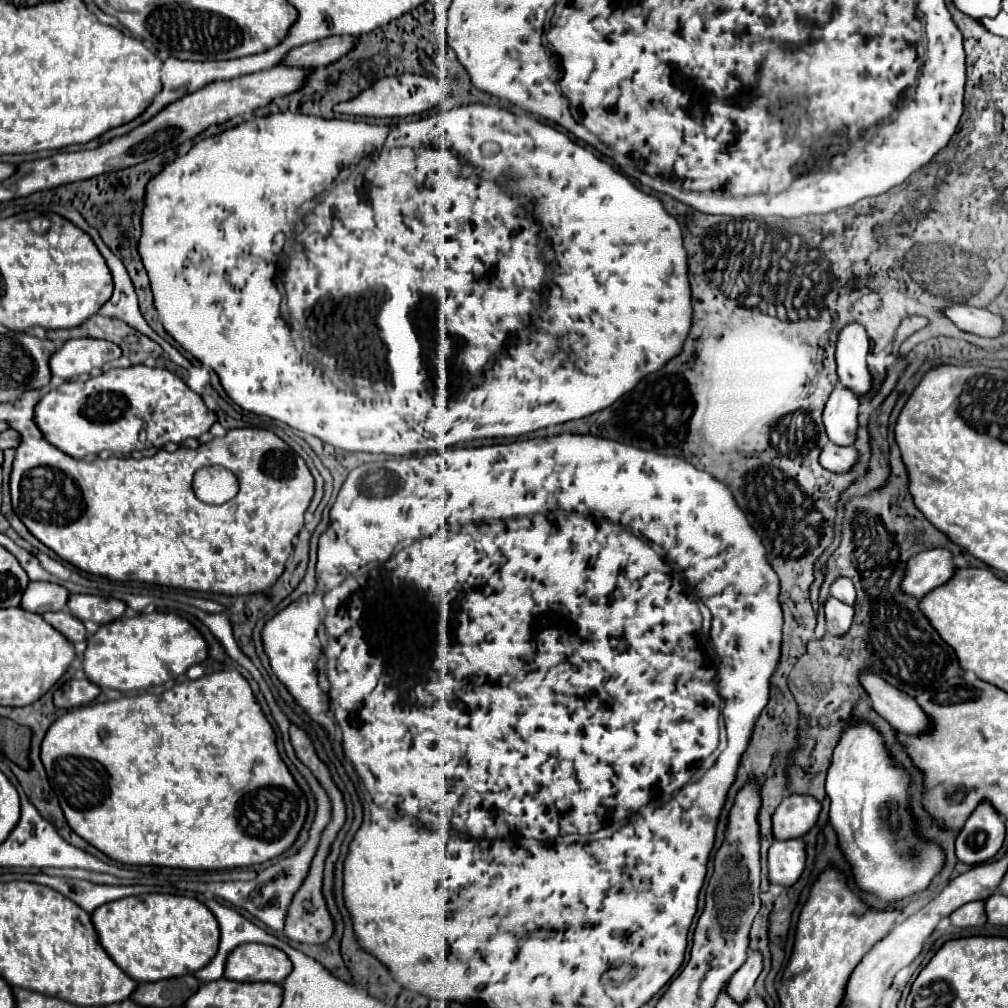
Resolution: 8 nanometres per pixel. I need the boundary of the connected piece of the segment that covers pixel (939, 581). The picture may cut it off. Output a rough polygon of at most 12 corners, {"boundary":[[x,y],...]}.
{"boundary":[[948,549],[908,561],[902,589],[924,597],[956,575]]}

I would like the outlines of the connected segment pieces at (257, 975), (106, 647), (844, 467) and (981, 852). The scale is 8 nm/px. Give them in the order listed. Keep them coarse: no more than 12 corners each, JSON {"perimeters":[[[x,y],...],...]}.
{"perimeters":[[[246,943],[226,961],[232,981],[282,983],[292,963],[278,947]],[[176,613],[120,617],[90,635],[86,677],[140,691],[208,659]],[[828,443],[820,465],[834,473],[848,473],[858,461],[854,447]],[[980,801],[958,833],[956,855],[970,865],[998,853],[1000,813]]]}

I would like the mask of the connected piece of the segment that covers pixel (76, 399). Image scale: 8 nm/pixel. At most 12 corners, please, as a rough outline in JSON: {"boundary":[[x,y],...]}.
{"boundary":[[162,367],[90,369],[34,423],[76,459],[198,439],[216,421]]}

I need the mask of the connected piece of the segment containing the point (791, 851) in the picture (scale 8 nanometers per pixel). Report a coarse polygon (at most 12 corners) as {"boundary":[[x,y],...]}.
{"boundary":[[802,839],[774,841],[768,879],[792,887],[806,869]]}

